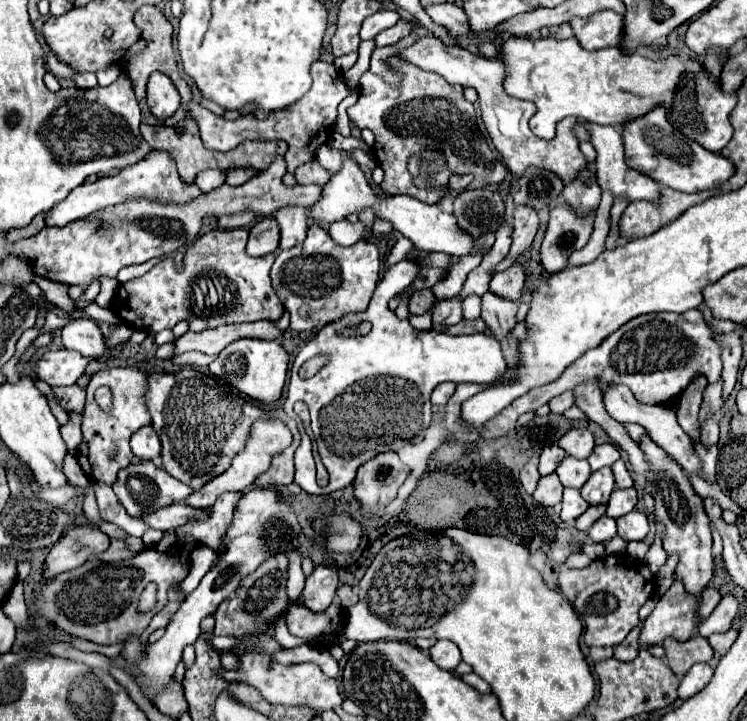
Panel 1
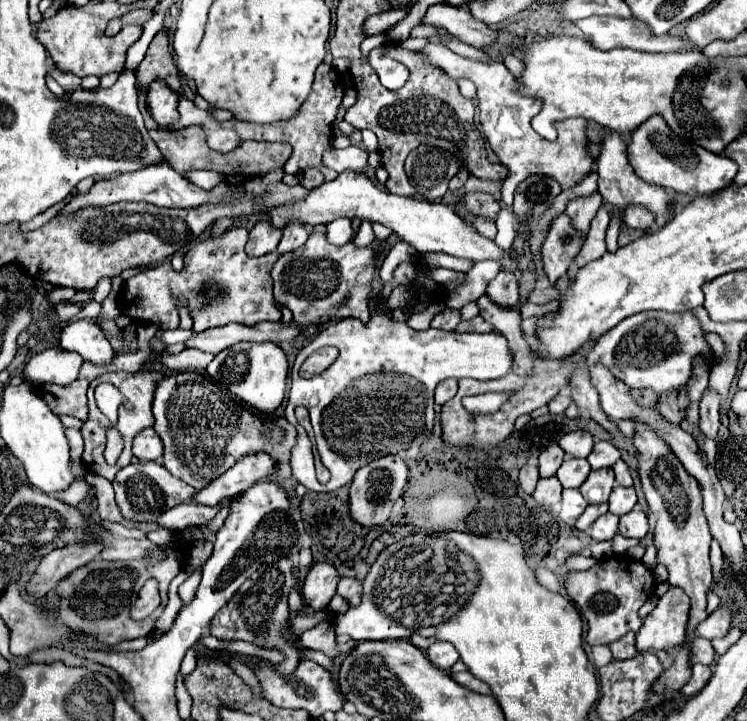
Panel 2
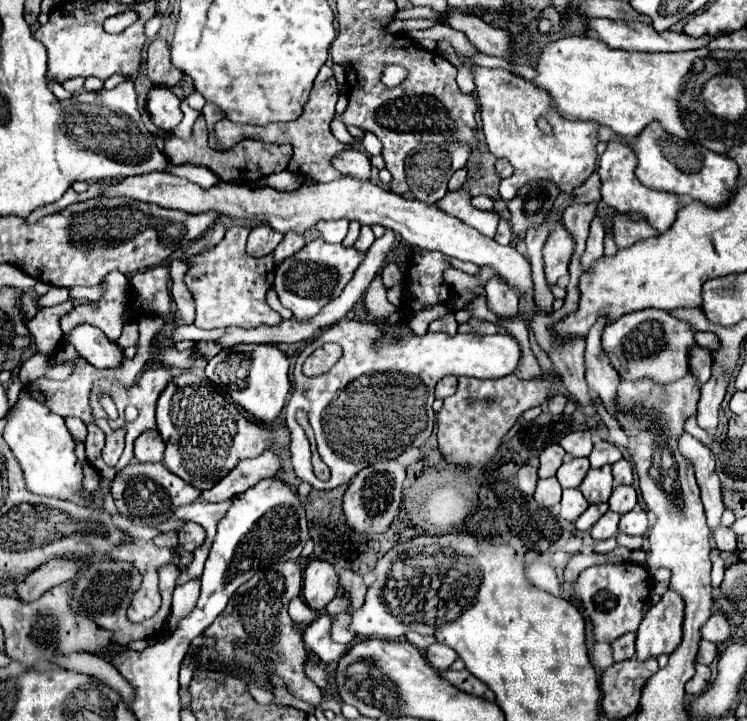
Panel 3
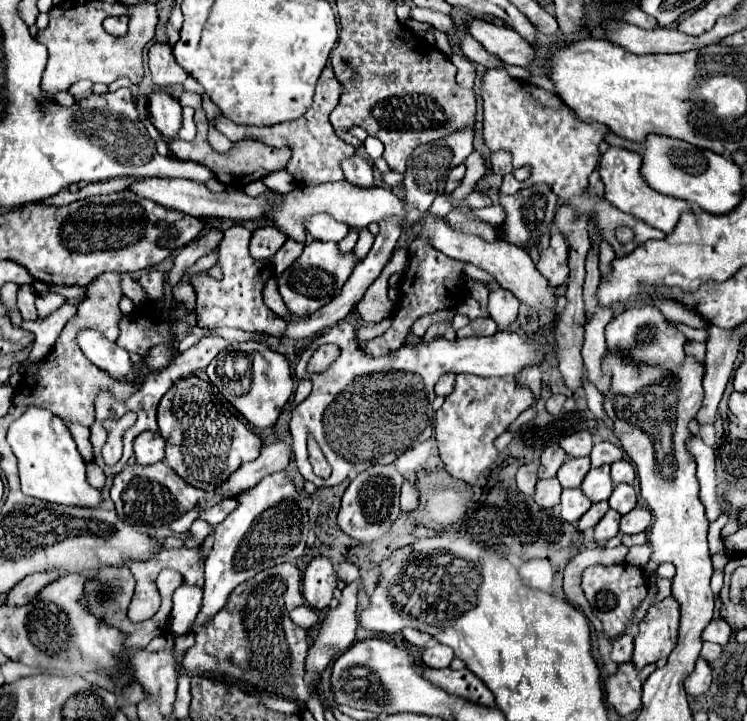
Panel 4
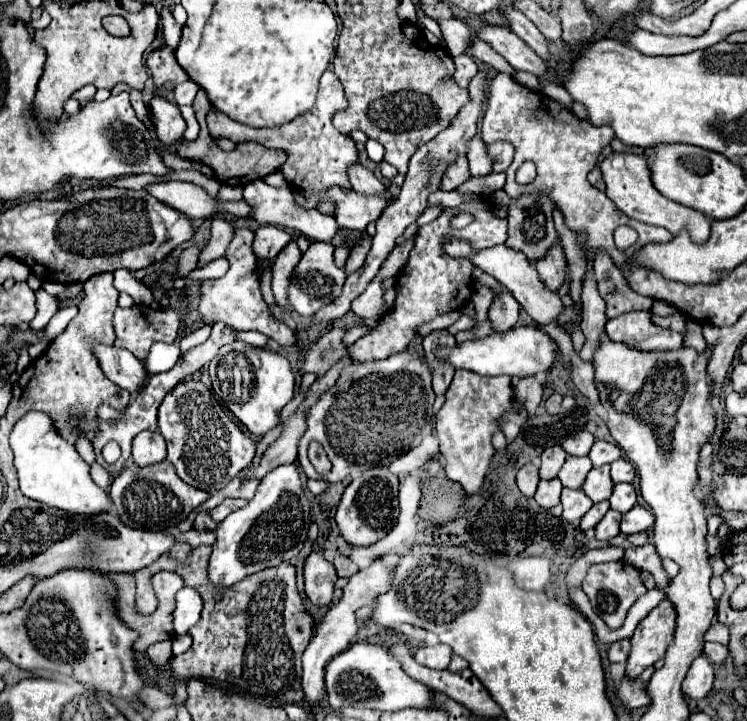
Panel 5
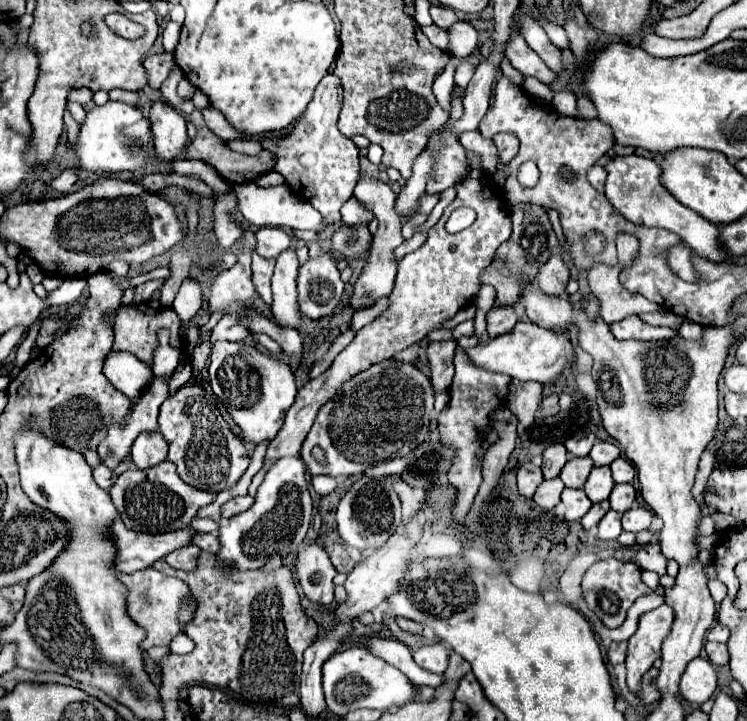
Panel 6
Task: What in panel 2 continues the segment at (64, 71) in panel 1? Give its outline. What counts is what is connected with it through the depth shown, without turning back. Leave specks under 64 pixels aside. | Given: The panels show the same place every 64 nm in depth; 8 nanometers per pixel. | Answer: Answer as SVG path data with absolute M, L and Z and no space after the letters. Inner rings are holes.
M56 72L56 76L54 76L66 90L74 90L74 88L78 88L80 86L80 78L78 76L74 76L74 74L60 74L60 72Z

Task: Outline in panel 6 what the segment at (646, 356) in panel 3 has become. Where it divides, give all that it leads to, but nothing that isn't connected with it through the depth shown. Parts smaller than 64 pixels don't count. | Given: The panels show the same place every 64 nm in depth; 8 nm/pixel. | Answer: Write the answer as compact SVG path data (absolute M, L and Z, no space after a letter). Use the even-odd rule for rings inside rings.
M628 316L620 322L610 324L612 334L618 340L628 340L628 338L636 338L636 340L662 340L662 338L672 338L674 330L670 328L654 328L646 322L642 322L638 316Z

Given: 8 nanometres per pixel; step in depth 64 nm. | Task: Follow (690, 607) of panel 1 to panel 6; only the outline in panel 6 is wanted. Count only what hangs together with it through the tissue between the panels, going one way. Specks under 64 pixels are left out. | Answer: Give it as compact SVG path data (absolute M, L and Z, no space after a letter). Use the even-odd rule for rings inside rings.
M662 604L656 610L644 612L638 622L636 634L628 640L628 688L632 694L640 694L640 680L652 668L652 664L660 658L662 640L668 636L672 628L674 612L668 604Z

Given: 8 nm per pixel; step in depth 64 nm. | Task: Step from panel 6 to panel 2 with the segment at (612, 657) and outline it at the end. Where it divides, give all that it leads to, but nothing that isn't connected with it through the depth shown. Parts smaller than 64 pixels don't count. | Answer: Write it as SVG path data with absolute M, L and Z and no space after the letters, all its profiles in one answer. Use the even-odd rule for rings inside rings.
M628 632L620 640L616 640L616 644L610 644L610 650L614 654L614 660L628 660L628 658L636 656L638 650L636 650L636 642L634 642L634 632Z

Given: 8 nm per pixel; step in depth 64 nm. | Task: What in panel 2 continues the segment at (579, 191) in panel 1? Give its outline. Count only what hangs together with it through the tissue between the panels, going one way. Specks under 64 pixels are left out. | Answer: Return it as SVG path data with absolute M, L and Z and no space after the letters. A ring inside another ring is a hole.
M596 192L594 196L590 198L578 198L578 200L572 200L566 208L566 214L574 226L576 232L580 232L580 236L584 238L588 234L588 228L590 228L590 222L592 218L596 216L598 208L602 204L602 196Z

